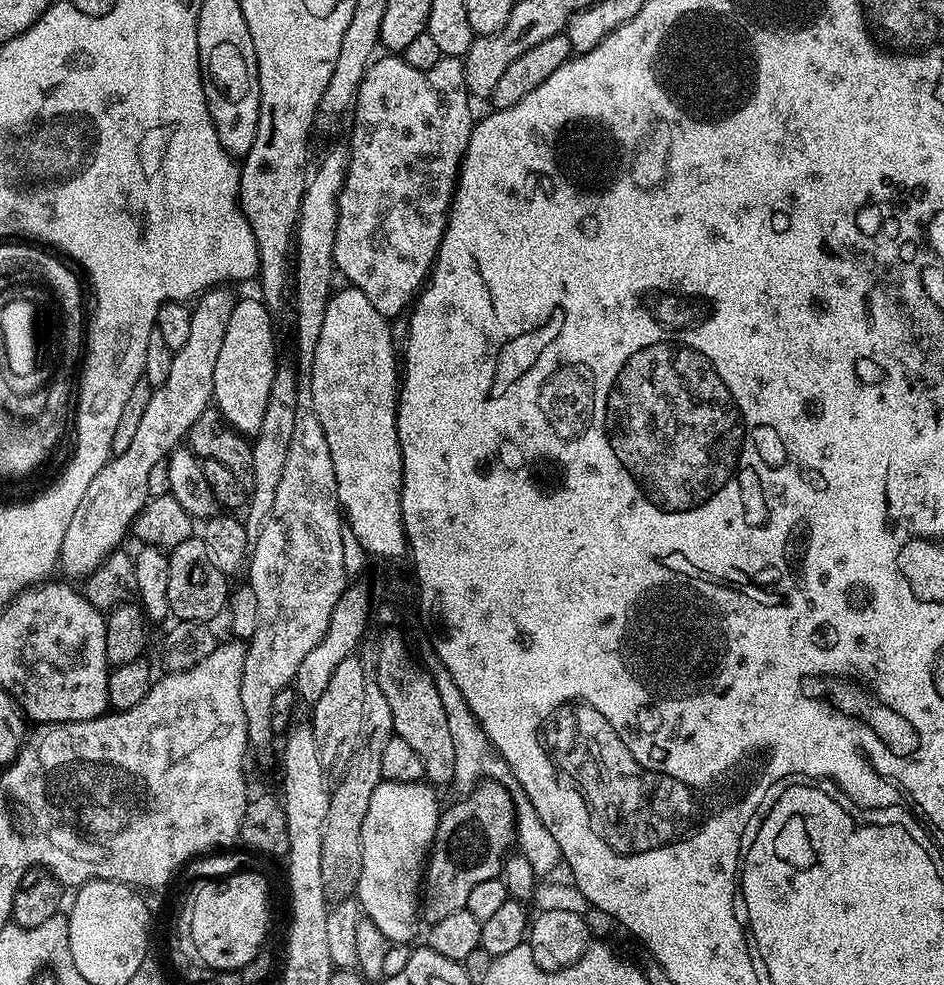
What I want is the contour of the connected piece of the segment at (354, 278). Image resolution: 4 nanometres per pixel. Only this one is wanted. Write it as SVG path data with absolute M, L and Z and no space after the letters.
M384 54L373 59L368 65L366 74L360 83L360 89L356 91L354 111L352 116L352 142L348 149L349 164L345 174L345 182L337 198L337 228L334 234L333 262L339 275L345 276L347 283L353 288L362 290L366 299L378 310L378 314L389 318L395 318L400 311L407 309L413 298L421 291L422 285L427 281L432 264L436 260L436 252L440 249L440 243L444 237L444 227L448 224L448 209L452 206L452 193L456 190L456 182L460 174L460 165L464 162L464 155L470 142L470 134L474 127L474 115L472 116L472 104L464 77L464 61L458 56L441 56L430 70L414 70L399 55Z

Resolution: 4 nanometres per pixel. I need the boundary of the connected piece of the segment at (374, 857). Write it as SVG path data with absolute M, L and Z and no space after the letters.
M381 779L374 794L370 794L366 818L362 818L362 874L354 896L363 915L392 944L408 944L416 936L422 877L442 811L435 791L428 782Z

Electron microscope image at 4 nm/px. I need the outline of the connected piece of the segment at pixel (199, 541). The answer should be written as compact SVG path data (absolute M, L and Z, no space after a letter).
M193 534L186 542L178 542L178 546L171 548L168 552L168 565L170 566L170 574L168 575L166 598L170 598L170 613L177 621L195 620L212 622L214 621L212 619L224 607L224 611L229 607L229 577L222 570L218 570L218 566L214 566L214 562L210 562L210 558L206 554L206 542L199 535Z

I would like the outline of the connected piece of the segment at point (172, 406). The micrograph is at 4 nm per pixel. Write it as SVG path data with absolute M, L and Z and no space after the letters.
M231 287L207 289L195 301L186 346L172 353L170 374L162 386L152 390L152 397L150 402L146 402L146 411L138 422L138 431L129 448L123 454L112 456L102 470L94 474L82 502L78 502L78 510L74 510L74 518L70 518L70 527L66 529L66 538L62 538L58 565L59 571L69 576L65 576L69 581L83 581L124 544L124 535L129 535L136 515L150 499L146 490L150 470L156 464L165 463L164 455L174 451L176 443L187 437L190 426L198 422L202 413L209 411L213 403L214 362L218 362L218 350L222 350L222 337L226 335L226 322L230 322L230 310L234 310L238 299L237 293L228 288Z

